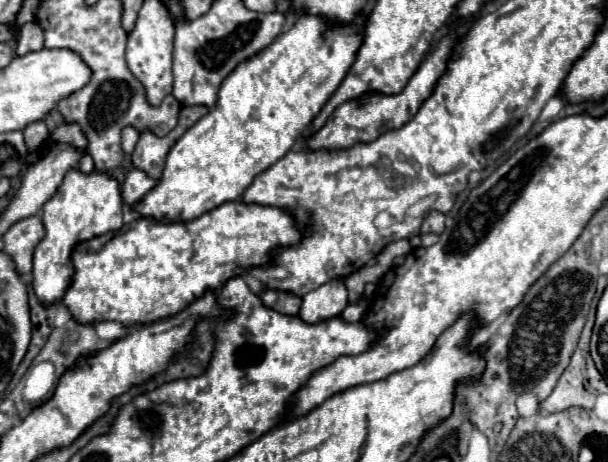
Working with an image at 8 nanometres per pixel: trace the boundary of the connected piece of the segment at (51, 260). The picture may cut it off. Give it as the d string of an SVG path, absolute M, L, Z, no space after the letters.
M68 171L56 195L42 207L42 223L46 227L46 237L34 251L32 287L38 301L48 307L60 301L72 283L72 249L82 241L108 231L118 231L124 225L118 181L98 171L90 175L84 175L82 171Z

